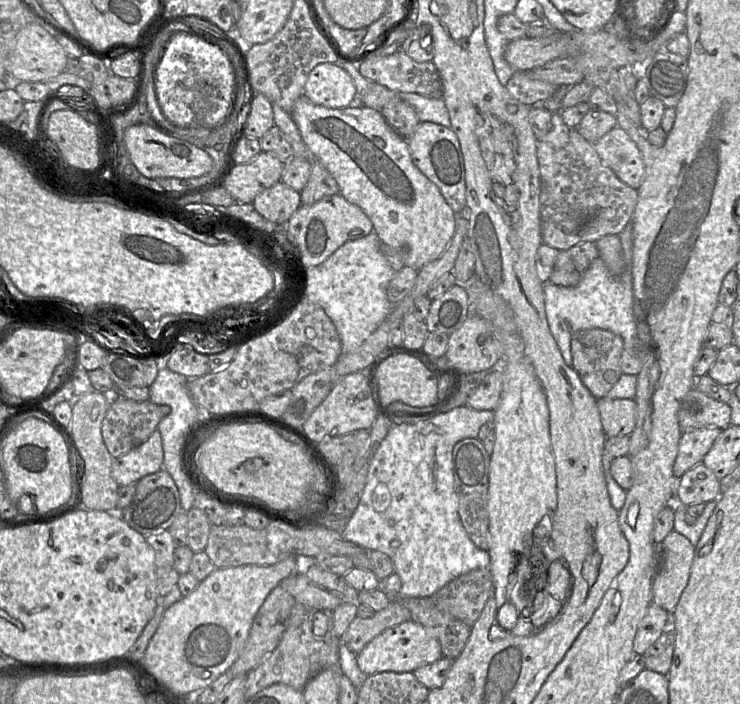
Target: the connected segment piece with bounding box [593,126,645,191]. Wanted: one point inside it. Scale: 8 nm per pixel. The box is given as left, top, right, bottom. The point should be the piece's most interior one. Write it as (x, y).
(616, 149)

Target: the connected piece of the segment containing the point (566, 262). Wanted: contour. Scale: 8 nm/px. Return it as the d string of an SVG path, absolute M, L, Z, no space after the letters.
M583 242L570 249L559 250L550 281L556 285L574 287L598 257L599 251L595 242Z

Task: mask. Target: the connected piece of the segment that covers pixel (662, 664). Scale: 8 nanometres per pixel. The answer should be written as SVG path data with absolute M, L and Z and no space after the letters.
M669 612L668 621L661 636L643 654L645 668L667 675L672 664L675 647L676 628L673 612Z

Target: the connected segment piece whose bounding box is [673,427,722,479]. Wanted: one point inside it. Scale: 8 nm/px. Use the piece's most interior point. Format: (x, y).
(694, 444)

